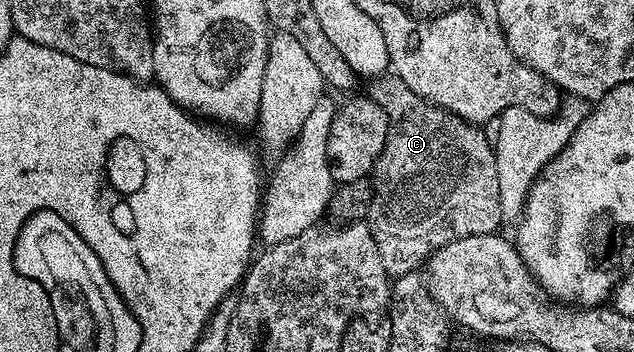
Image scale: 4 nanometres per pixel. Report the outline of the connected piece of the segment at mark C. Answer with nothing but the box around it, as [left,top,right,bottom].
[367,74,503,278]

